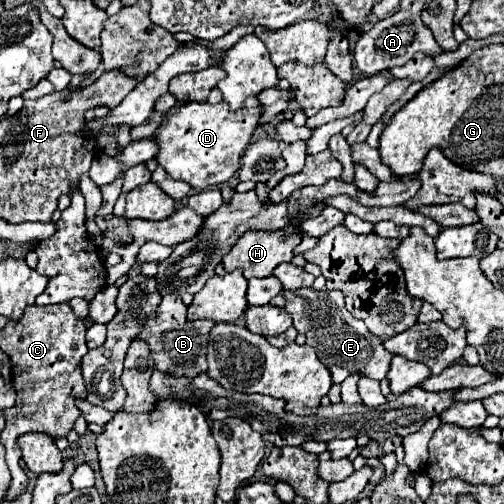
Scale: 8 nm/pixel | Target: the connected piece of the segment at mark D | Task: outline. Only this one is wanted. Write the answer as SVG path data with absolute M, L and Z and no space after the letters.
M250 96L244 100L242 108L232 112L228 104L182 104L178 110L166 114L164 122L152 134L158 142L156 162L162 166L174 180L188 182L196 192L206 188L218 188L228 182L240 168L240 156L248 148L252 132L256 130L260 118L260 104Z

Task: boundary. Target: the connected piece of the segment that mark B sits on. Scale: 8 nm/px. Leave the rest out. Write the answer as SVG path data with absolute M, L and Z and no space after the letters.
M168 294L168 296L162 298L156 316L152 316L144 322L138 338L144 340L150 346L154 368L158 372L164 372L164 374L170 374L170 376L194 378L198 374L208 372L206 346L208 346L208 332L214 326L216 326L216 322L212 322L212 320L190 322L186 318L186 306L184 306L182 298L178 294Z

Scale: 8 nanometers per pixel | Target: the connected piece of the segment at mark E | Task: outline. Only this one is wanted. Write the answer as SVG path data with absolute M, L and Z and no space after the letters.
M300 288L296 292L284 292L284 296L286 310L294 320L294 328L306 336L306 344L316 350L316 356L330 370L334 384L342 384L352 374L362 374L378 382L386 378L392 354L384 348L382 340L366 328L362 320L354 318L346 310L342 292Z

